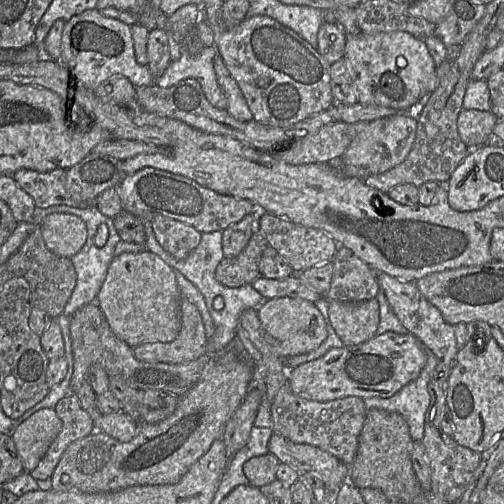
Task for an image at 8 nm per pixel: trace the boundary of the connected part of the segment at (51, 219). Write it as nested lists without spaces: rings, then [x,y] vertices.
[[[69,213],[47,215],[40,229],[47,248],[52,253],[66,258],[77,254],[87,240],[85,222]]]

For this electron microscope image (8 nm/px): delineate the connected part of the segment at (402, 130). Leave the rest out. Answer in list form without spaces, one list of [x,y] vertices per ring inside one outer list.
[[[399,112],[372,121],[354,123],[355,136],[340,158],[343,165],[363,168],[367,175],[383,173],[402,163],[416,139],[417,121],[414,114]]]

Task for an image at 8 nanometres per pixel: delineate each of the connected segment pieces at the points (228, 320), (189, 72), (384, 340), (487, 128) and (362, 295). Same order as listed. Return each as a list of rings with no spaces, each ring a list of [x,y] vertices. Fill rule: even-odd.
[[[142,219],[146,234],[145,248],[158,255],[172,269],[180,271],[185,278],[191,281],[204,296],[206,306],[210,312],[214,333],[207,340],[207,353],[217,355],[225,351],[237,336],[237,327],[240,314],[246,309],[257,309],[265,300],[252,284],[245,284],[238,288],[229,288],[217,281],[215,272],[221,260],[225,257],[223,252],[223,231],[202,233],[198,246],[184,259],[176,259],[166,252],[158,243],[151,227],[151,219]]]
[[[214,46],[204,47],[204,49],[198,54],[191,54],[183,47],[183,53],[180,58],[176,61],[172,61],[166,68],[163,75],[155,83],[162,88],[168,88],[183,79],[194,78],[200,83],[203,92],[211,105],[217,108],[225,109],[227,105],[227,99],[218,84],[213,65],[213,59],[216,54],[217,50]]]
[[[385,332],[354,346],[332,348],[322,357],[289,369],[291,391],[302,398],[327,402],[355,396],[388,398],[415,380],[428,359],[428,351],[411,333]]]
[[[462,109],[457,119],[457,131],[469,149],[475,149],[494,140],[493,129],[498,118],[491,111]]]
[[[338,245],[337,251],[331,259],[334,266],[331,285],[325,297],[328,300],[341,302],[363,302],[377,296],[380,286],[376,272],[356,254],[345,246]]]

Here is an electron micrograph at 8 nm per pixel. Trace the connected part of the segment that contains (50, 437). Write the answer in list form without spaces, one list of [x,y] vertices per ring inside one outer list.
[[[42,408],[21,422],[12,436],[25,471],[37,467],[62,428],[52,408]]]

